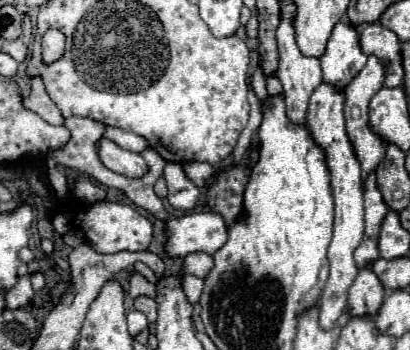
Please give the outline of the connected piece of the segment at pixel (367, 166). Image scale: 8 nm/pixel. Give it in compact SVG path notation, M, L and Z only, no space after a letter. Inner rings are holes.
M369 56L365 68L357 74L357 78L345 88L345 124L347 124L347 136L349 136L349 142L355 150L355 156L361 164L361 170L363 170L363 178L367 178L375 168L377 164L383 160L385 156L385 144L383 140L371 132L371 128L367 126L367 114L369 114L369 100L383 88L383 64L379 58L375 56Z

